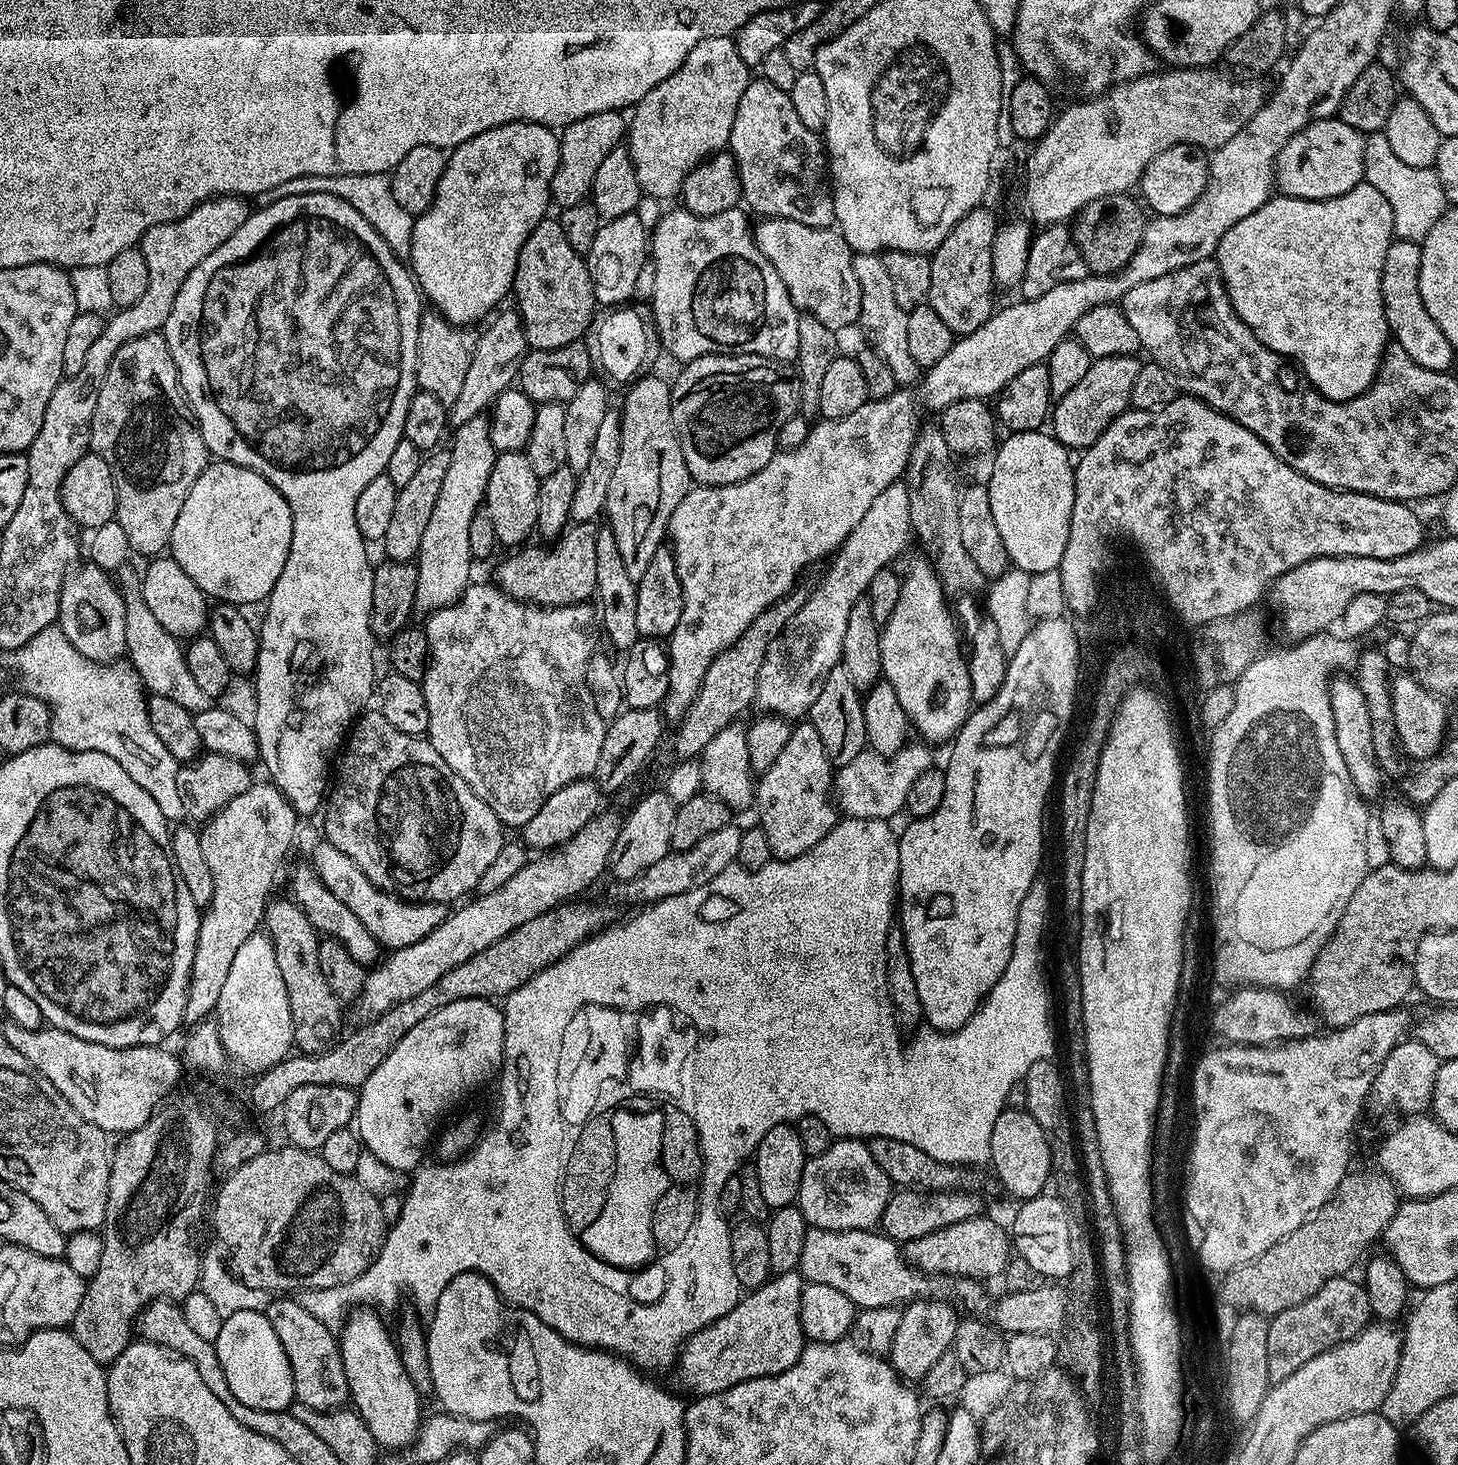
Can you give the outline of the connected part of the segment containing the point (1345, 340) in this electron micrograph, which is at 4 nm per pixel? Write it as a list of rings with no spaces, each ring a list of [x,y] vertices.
[[[1362,182],[1354,186],[1354,190],[1329,200],[1303,200],[1293,196],[1273,195],[1265,204],[1258,206],[1254,214],[1246,214],[1246,218],[1234,222],[1234,226],[1230,226],[1226,234],[1222,234],[1222,242],[1216,247],[1214,262],[1220,268],[1220,278],[1224,282],[1224,289],[1228,291],[1228,297],[1238,318],[1242,318],[1242,322],[1250,326],[1252,333],[1267,348],[1277,352],[1281,358],[1293,356],[1304,367],[1303,379],[1325,400],[1343,402],[1362,395],[1376,380],[1376,374],[1380,370],[1380,361],[1384,359],[1384,350],[1390,343],[1380,279],[1382,278],[1382,262],[1386,262],[1386,250],[1392,245],[1393,239],[1390,202],[1386,202],[1382,190],[1376,190],[1367,182]]]

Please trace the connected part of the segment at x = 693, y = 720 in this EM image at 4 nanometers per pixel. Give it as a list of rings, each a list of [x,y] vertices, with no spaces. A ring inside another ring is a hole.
[[[793,590],[784,599],[772,604],[722,654],[718,654],[708,667],[706,678],[694,702],[689,706],[684,719],[679,721],[676,732],[676,756],[681,760],[690,760],[699,757],[704,751],[706,742],[714,738],[723,728],[727,728],[749,707],[753,707],[758,686],[758,674],[762,670],[762,662],[768,653],[768,642],[771,637],[779,636],[793,620],[806,599],[805,593]]]

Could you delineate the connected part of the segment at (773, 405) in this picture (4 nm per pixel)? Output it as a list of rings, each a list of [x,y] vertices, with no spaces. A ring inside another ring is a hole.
[[[758,355],[700,356],[696,360],[687,361],[681,368],[684,369],[681,370],[680,377],[672,384],[672,421],[676,427],[676,437],[680,439],[682,454],[686,458],[688,473],[691,474],[693,481],[700,486],[709,484],[722,486],[723,484],[742,482],[746,478],[758,474],[758,470],[762,470],[762,466],[766,466],[766,462],[770,462],[770,458],[778,450],[778,430],[782,430],[782,426],[786,426],[786,422],[791,416],[800,412],[800,382],[794,375],[793,369],[787,363]]]

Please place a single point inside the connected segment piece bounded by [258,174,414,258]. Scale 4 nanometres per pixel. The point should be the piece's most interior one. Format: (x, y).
(372, 195)

